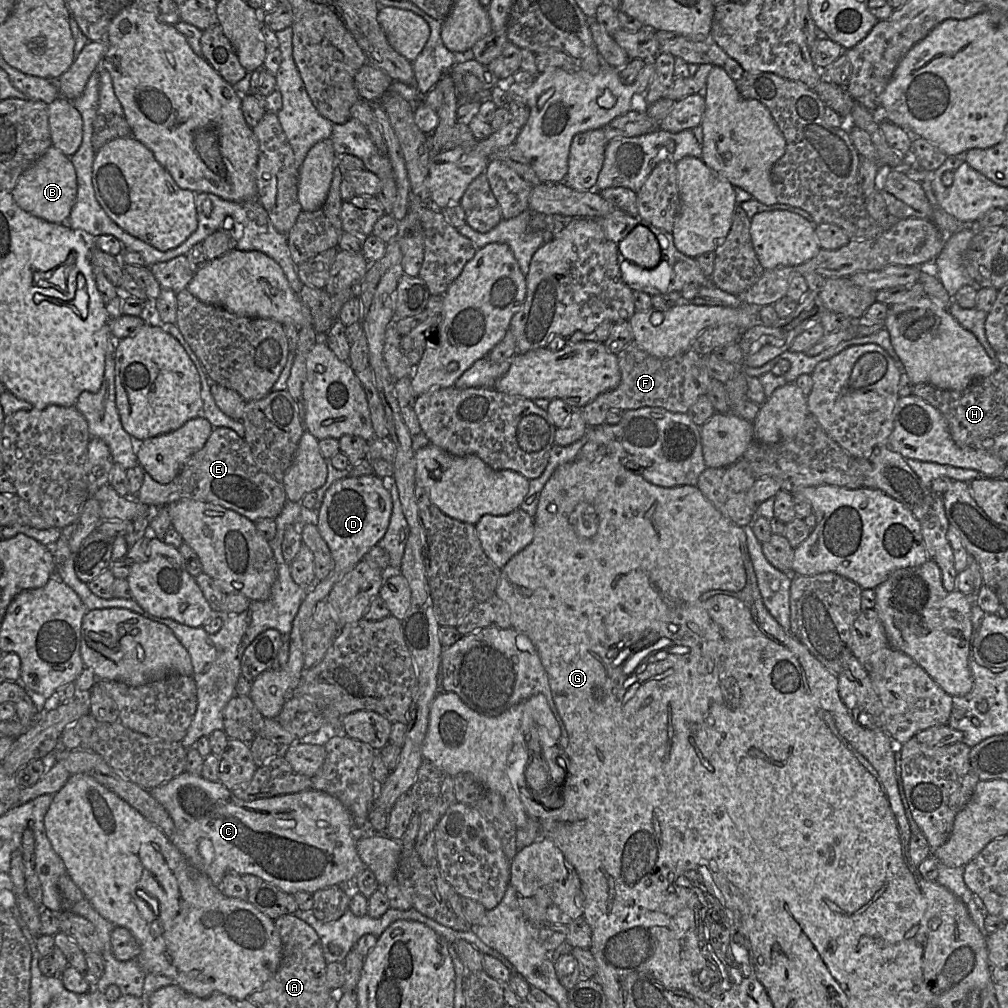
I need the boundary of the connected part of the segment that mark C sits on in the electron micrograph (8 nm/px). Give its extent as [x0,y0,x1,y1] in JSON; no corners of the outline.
[149,772,375,894]

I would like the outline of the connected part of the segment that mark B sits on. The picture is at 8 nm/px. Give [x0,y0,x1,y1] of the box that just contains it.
[12,146,77,224]

